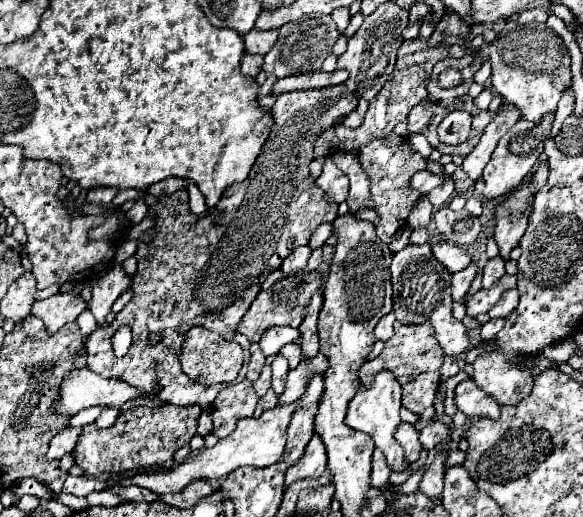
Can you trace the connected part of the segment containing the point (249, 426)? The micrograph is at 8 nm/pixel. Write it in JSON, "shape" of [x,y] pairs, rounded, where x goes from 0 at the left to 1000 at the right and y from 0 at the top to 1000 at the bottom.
{"shape":[[[503,781],[492,785],[475,785],[465,789],[461,797],[451,797],[448,809],[417,809],[407,816],[407,828],[396,843],[379,847],[365,867],[348,867],[338,882],[321,886],[314,897],[286,909],[286,913],[235,913],[225,921],[208,921],[208,925],[153,925],[153,921],[115,921],[111,928],[111,952],[129,956],[129,959],[153,959],[156,952],[173,952],[180,944],[194,944],[194,940],[245,940],[256,944],[259,952],[273,952],[273,956],[297,956],[297,952],[314,952],[314,944],[334,928],[376,928],[376,925],[389,925],[400,909],[413,905],[413,901],[434,901],[434,905],[458,905],[465,897],[472,897],[482,882],[485,882],[485,867],[489,867],[489,832],[492,820],[499,812],[499,797],[503,797]]]}

